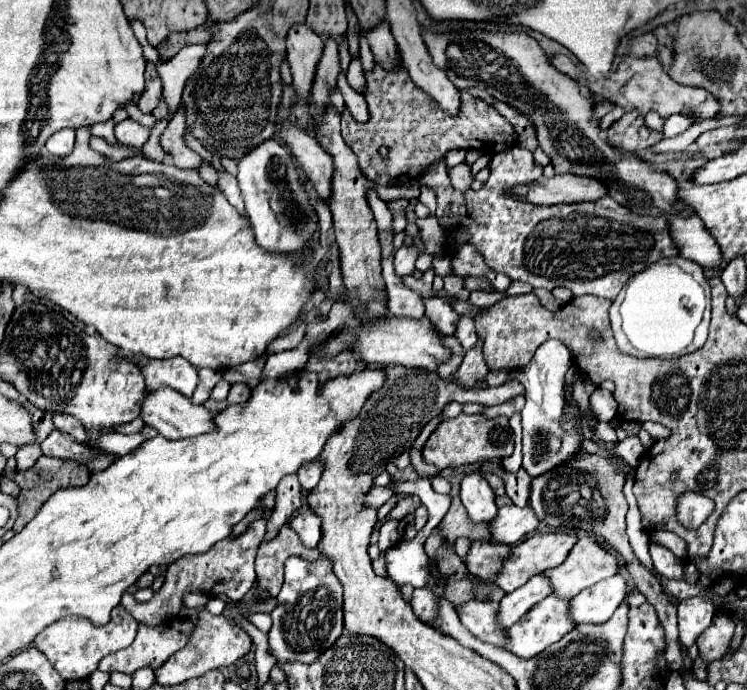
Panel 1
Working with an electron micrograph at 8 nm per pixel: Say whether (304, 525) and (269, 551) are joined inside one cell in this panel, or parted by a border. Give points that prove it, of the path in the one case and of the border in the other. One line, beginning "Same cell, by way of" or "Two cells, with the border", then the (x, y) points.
Two cells, with the border (288, 524), (289, 527), (291, 527), (291, 529), (295, 530), (295, 533), (297, 533), (299, 539), (301, 539), (303, 545), (307, 549), (318, 548)

